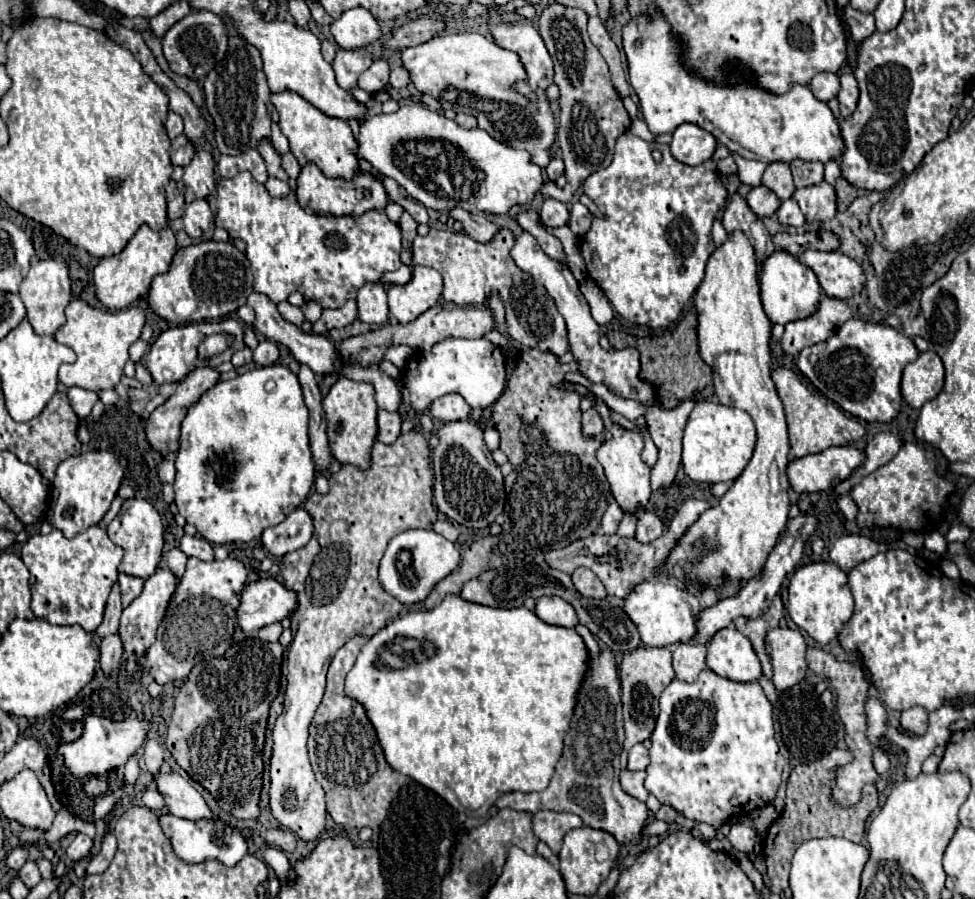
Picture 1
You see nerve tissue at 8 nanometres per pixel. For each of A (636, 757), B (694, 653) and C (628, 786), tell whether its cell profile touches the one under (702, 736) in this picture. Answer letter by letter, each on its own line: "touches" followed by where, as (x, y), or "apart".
A: touches (649, 759)
B: touches (692, 681)
C: touches (644, 783)

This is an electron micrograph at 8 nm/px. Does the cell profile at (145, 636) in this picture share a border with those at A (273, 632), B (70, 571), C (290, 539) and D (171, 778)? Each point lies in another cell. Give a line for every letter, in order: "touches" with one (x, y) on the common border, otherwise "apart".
A: apart
B: apart
C: apart
D: apart

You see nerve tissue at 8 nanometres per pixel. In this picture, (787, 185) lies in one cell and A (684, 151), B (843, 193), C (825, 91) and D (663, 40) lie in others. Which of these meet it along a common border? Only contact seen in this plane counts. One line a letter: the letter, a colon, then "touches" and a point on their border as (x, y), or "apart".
A: apart
B: apart
C: apart
D: touches (778, 161)

